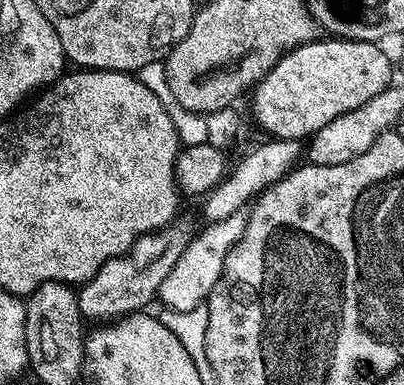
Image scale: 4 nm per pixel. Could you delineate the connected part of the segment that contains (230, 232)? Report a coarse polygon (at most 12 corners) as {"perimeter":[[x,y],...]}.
{"perimeter":[[248,213],[207,224],[162,279],[159,304],[194,311],[242,239]]}

